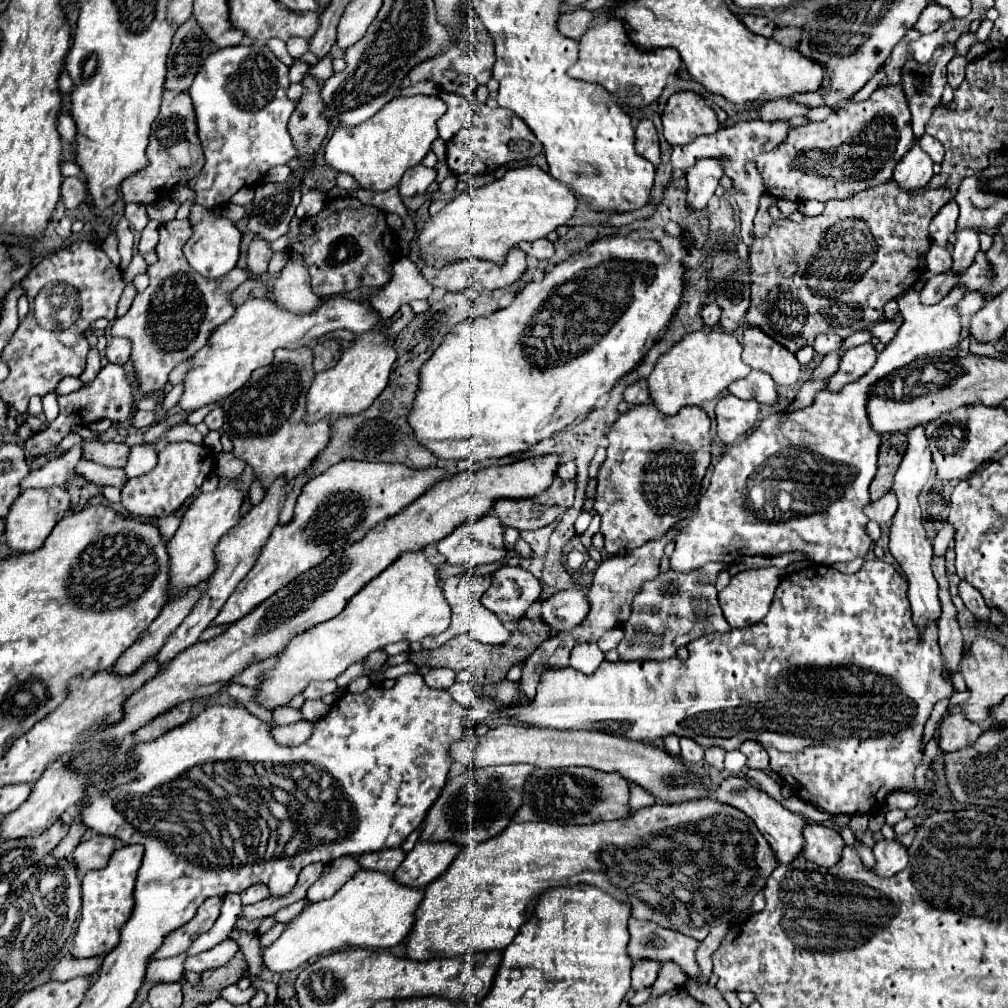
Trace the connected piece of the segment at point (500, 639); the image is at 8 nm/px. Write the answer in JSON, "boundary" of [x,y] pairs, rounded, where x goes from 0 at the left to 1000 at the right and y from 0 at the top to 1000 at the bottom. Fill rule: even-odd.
{"boundary":[[[463,567],[463,569],[455,569],[455,571],[447,571],[443,575],[439,575],[438,583],[439,583],[439,589],[441,589],[445,601],[447,601],[447,619],[441,627],[438,627],[434,631],[420,633],[420,637],[418,637],[420,643],[436,643],[445,633],[455,631],[455,629],[467,629],[477,639],[501,639],[505,635],[507,627],[497,619],[497,615],[491,609],[481,605],[481,601],[477,599],[477,591],[485,583],[485,573]]]}

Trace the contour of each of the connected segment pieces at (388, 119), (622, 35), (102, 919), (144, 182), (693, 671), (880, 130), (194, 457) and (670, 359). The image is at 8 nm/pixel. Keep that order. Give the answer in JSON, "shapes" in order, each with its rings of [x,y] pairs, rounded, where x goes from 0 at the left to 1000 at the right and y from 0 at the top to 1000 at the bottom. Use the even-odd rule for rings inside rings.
{"shapes":[[[[434,95],[390,97],[370,117],[366,117],[354,125],[336,125],[322,145],[322,161],[326,167],[330,167],[334,171],[346,171],[360,188],[370,188],[370,190],[386,188],[386,187],[394,185],[394,181],[398,179],[398,175],[404,167],[410,167],[420,161],[424,151],[428,149],[428,141],[434,137],[434,119],[441,113],[441,109],[443,109],[443,105]]],[[[602,20],[600,24],[586,26],[578,38],[574,38],[574,58],[570,65],[563,69],[566,77],[596,83],[614,103],[618,105],[644,105],[648,103],[666,73],[676,65],[676,56],[670,48],[652,48],[652,50],[634,50],[622,38],[622,30],[616,20]]],[[[122,839],[110,847],[110,853],[100,863],[90,863],[82,869],[82,903],[80,903],[80,915],[76,919],[70,950],[92,950],[98,946],[106,946],[118,937],[118,923],[128,913],[132,903],[132,881],[136,863],[142,853],[142,839]]],[[[162,91],[162,101],[160,101],[160,111],[150,123],[150,135],[148,135],[148,165],[140,169],[138,173],[132,173],[120,183],[122,198],[134,200],[134,202],[152,202],[162,198],[164,194],[170,192],[170,185],[176,183],[178,179],[188,179],[199,169],[199,161],[191,159],[195,151],[199,149],[197,137],[195,137],[195,123],[193,123],[193,111],[191,103],[186,91]]],[[[872,554],[858,556],[854,565],[850,569],[836,569],[824,562],[813,562],[813,560],[803,560],[795,565],[783,567],[771,581],[769,593],[765,599],[763,609],[751,617],[749,621],[743,623],[733,623],[733,625],[723,625],[721,629],[715,627],[705,627],[697,629],[695,633],[688,635],[682,639],[684,653],[682,655],[672,655],[666,653],[662,657],[598,657],[590,669],[578,669],[566,661],[563,663],[547,663],[541,665],[535,679],[533,679],[533,690],[527,698],[523,700],[509,700],[501,704],[501,710],[509,710],[517,716],[523,716],[527,720],[541,720],[541,722],[555,722],[555,724],[596,724],[602,728],[610,730],[622,730],[626,734],[634,736],[648,736],[652,730],[660,732],[664,728],[670,728],[674,732],[686,732],[697,742],[713,740],[717,744],[729,744],[735,740],[737,734],[751,734],[763,744],[765,750],[765,764],[771,766],[787,784],[787,788],[799,796],[809,798],[811,802],[822,806],[822,808],[868,808],[878,800],[880,788],[894,780],[906,780],[906,766],[914,756],[916,746],[912,744],[914,730],[916,730],[916,720],[924,710],[926,698],[945,687],[943,675],[936,673],[938,659],[936,651],[932,647],[930,639],[930,621],[920,621],[918,629],[912,633],[912,627],[904,615],[904,603],[900,595],[900,577],[894,573],[894,569],[884,562],[878,560]],[[767,728],[777,728],[777,730],[789,730],[789,736],[795,736],[791,740],[791,746],[775,746],[767,740]]],[[[878,83],[872,85],[858,101],[840,101],[830,111],[816,121],[803,121],[781,131],[781,137],[769,145],[769,149],[755,153],[749,161],[753,165],[753,173],[757,173],[757,185],[761,185],[761,192],[769,196],[779,196],[785,200],[797,198],[838,198],[844,192],[850,192],[862,185],[878,183],[886,175],[888,163],[900,153],[906,145],[906,129],[904,129],[904,111],[900,105],[896,83]]],[[[189,438],[166,440],[158,448],[158,458],[150,468],[126,476],[126,480],[120,486],[122,492],[120,500],[130,512],[146,512],[146,514],[168,512],[199,482],[203,472],[211,468],[211,462],[213,462],[213,452],[205,442]]],[[[691,327],[682,331],[668,345],[654,353],[648,369],[642,373],[644,397],[662,413],[672,411],[678,403],[693,403],[699,397],[715,393],[721,383],[733,375],[739,375],[745,365],[735,357],[737,343],[727,331],[715,327]]]]}

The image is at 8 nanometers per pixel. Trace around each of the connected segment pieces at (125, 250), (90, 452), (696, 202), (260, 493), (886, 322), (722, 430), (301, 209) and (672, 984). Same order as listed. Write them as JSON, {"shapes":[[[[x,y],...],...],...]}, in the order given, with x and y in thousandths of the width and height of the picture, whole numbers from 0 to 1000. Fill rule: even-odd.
{"shapes":[[[[120,218],[116,224],[116,236],[118,236],[118,250],[120,250],[120,266],[124,266],[132,256],[132,232],[128,228],[128,220]]],[[[88,437],[82,438],[82,454],[92,456],[102,462],[116,462],[122,464],[126,460],[130,442],[124,438],[114,440],[114,438],[100,438],[100,437]]],[[[709,157],[693,159],[686,169],[680,171],[682,179],[682,208],[699,208],[705,194],[713,185],[713,177],[717,175],[715,161]]],[[[253,475],[248,482],[245,495],[248,498],[249,503],[255,501],[262,493],[263,485],[257,482],[257,476]]],[[[892,311],[886,316],[876,316],[872,318],[865,326],[864,330],[871,335],[876,341],[881,341],[890,330],[896,319],[896,315]]],[[[727,391],[717,393],[709,405],[711,411],[711,433],[717,440],[727,440],[733,433],[747,427],[753,401],[749,397],[735,397]]],[[[303,190],[299,194],[299,202],[295,204],[295,216],[307,216],[307,214],[313,214],[314,210],[318,210],[322,202],[322,192],[316,192],[316,190]]],[[[658,956],[652,972],[646,978],[646,990],[644,992],[650,992],[650,988],[660,986],[664,980],[672,980],[674,976],[678,976],[678,972],[680,972],[680,968],[676,962],[672,962],[668,956]]]]}

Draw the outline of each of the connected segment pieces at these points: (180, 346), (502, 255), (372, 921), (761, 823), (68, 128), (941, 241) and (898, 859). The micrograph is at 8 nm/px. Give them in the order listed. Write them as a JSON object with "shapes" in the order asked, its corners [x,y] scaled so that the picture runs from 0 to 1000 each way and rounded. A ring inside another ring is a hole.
{"shapes":[[[[170,218],[158,224],[156,262],[146,266],[150,282],[144,290],[136,292],[130,308],[116,315],[110,323],[110,333],[120,333],[130,339],[130,359],[144,393],[158,389],[166,381],[168,369],[199,343],[203,343],[209,327],[231,313],[233,306],[227,300],[229,290],[245,278],[245,270],[231,266],[221,276],[201,276],[186,262],[182,244],[189,234],[188,218]]],[[[521,165],[503,169],[497,179],[455,192],[422,220],[414,236],[416,258],[428,260],[428,264],[443,264],[457,256],[475,256],[499,264],[509,244],[519,238],[541,236],[568,214],[570,204],[572,196],[566,192],[566,187],[537,167]]],[[[356,863],[348,873],[344,873],[338,883],[326,893],[309,897],[303,901],[279,927],[275,935],[271,935],[263,944],[261,944],[261,954],[269,964],[281,966],[297,960],[305,952],[316,946],[328,946],[332,942],[338,942],[342,938],[356,938],[356,940],[388,940],[398,937],[410,923],[412,915],[412,903],[416,901],[418,893],[422,889],[422,883],[406,881],[396,877],[390,869],[384,869],[380,865],[370,865],[370,863]]],[[[721,772],[711,784],[711,794],[739,806],[749,815],[753,825],[759,829],[759,833],[763,835],[763,839],[769,845],[773,855],[781,857],[781,855],[787,855],[791,849],[795,849],[797,837],[799,837],[797,835],[797,821],[801,819],[801,813],[797,810],[779,804],[763,788],[759,788],[757,784],[747,782],[739,772]]],[[[64,111],[59,113],[57,129],[59,129],[59,133],[61,133],[63,139],[66,139],[66,141],[74,141],[74,121],[70,119],[68,113],[64,113]]],[[[943,198],[924,218],[922,234],[924,234],[924,238],[928,242],[932,242],[932,244],[939,244],[941,242],[941,232],[945,232],[947,226],[949,226],[949,214],[951,214],[951,204],[947,204],[947,200]]],[[[872,833],[866,839],[866,847],[868,847],[868,861],[866,865],[872,867],[874,871],[882,871],[886,867],[890,867],[892,863],[896,863],[900,859],[900,841],[894,839],[888,833]]]]}

